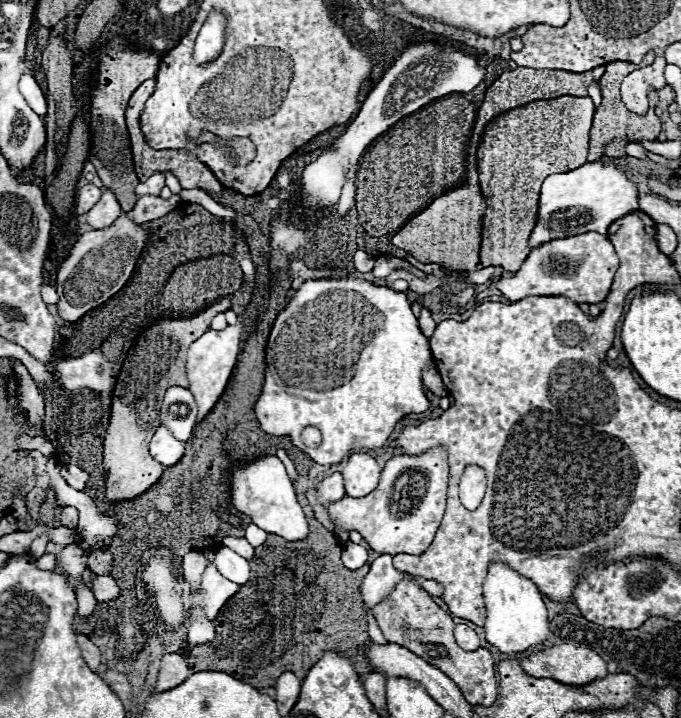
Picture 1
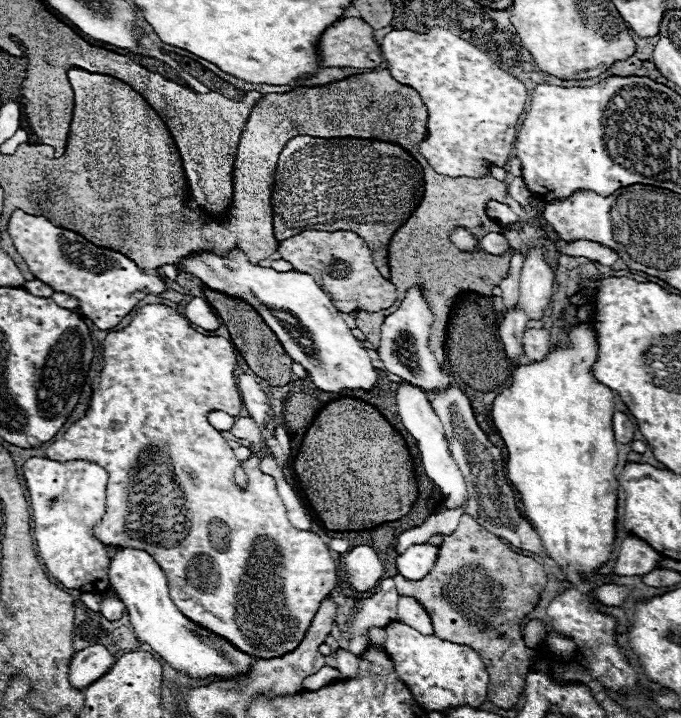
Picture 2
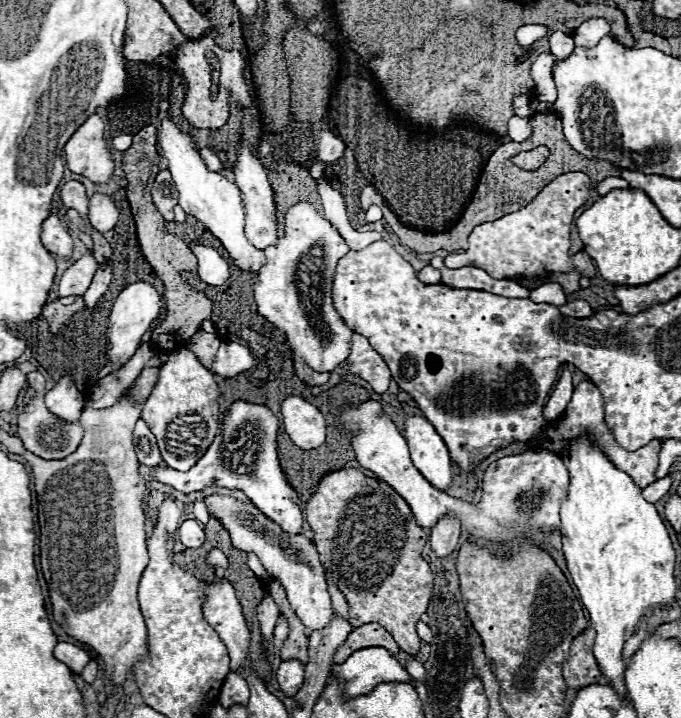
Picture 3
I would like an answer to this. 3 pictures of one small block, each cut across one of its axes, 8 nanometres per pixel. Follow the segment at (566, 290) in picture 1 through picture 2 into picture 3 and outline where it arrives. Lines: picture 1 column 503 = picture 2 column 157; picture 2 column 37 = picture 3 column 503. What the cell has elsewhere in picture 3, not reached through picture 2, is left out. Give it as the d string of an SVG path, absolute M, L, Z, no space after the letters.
M568 172L558 176L518 212L476 226L470 234L470 248L464 254L448 254L444 258L444 264L448 268L462 268L474 264L498 280L548 272L570 272L572 268L578 268L582 276L592 278L596 272L592 258L586 252L569 255L572 216L576 208L586 204L592 188L594 186L590 178L582 172Z

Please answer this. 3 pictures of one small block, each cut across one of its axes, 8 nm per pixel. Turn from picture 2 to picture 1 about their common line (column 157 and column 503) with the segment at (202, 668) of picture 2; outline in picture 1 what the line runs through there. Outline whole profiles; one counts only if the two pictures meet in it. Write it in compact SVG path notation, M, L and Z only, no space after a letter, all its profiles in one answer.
M490 562L486 578L484 578L484 602L488 610L486 626L484 626L486 640L492 646L496 646L500 652L504 654L526 652L548 638L550 634L548 614L546 614L546 606L542 602L538 588L528 578L512 570L508 564Z

